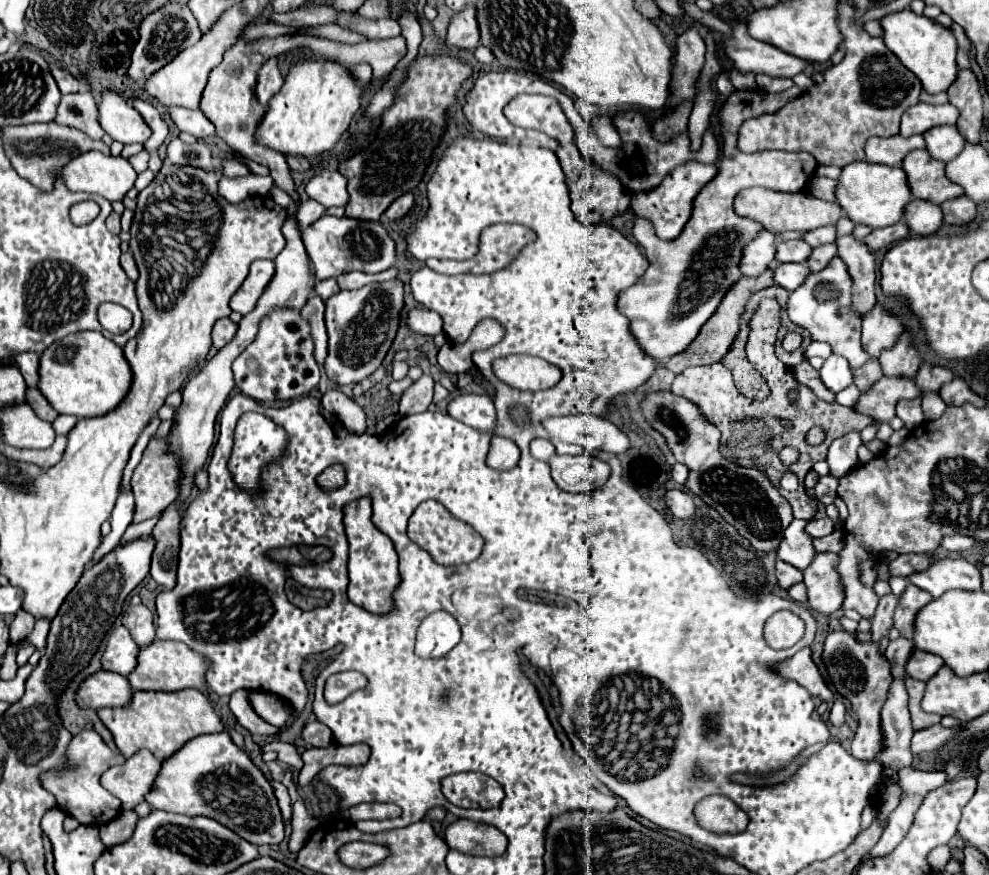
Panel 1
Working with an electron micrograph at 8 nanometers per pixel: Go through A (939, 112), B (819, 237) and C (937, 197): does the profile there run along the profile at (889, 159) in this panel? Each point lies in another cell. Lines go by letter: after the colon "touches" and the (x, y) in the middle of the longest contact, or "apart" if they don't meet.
A: touches (910, 135)
B: apart
C: touches (911, 151)

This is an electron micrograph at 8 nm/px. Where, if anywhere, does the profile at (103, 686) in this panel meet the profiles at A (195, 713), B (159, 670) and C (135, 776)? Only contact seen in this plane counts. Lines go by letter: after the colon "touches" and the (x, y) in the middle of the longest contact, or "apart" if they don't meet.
A: touches (118, 706)
B: touches (130, 684)
C: apart

